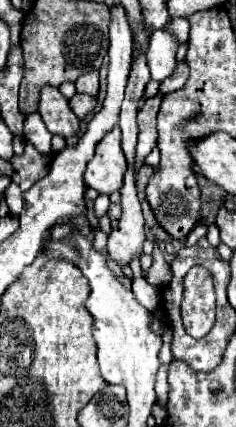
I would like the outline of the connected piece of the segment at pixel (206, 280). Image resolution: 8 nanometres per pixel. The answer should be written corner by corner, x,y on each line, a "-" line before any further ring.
194,266
184,280
182,294
182,322
192,338
200,338
200,304
214,304
214,286
210,272
202,266

